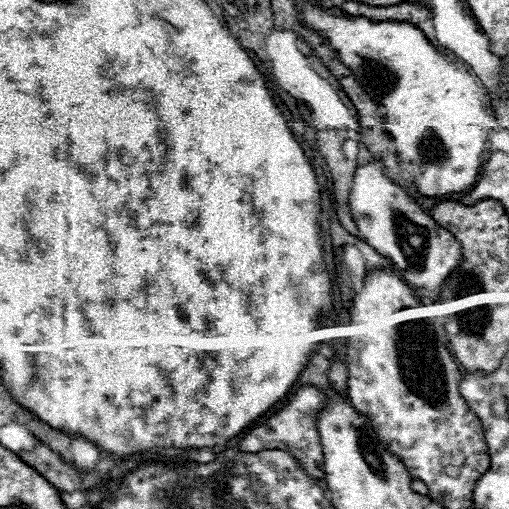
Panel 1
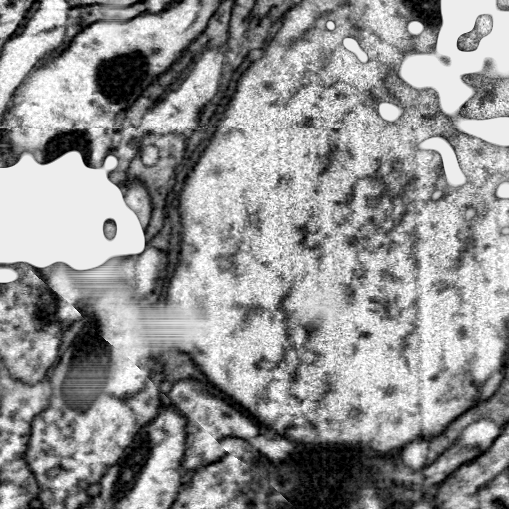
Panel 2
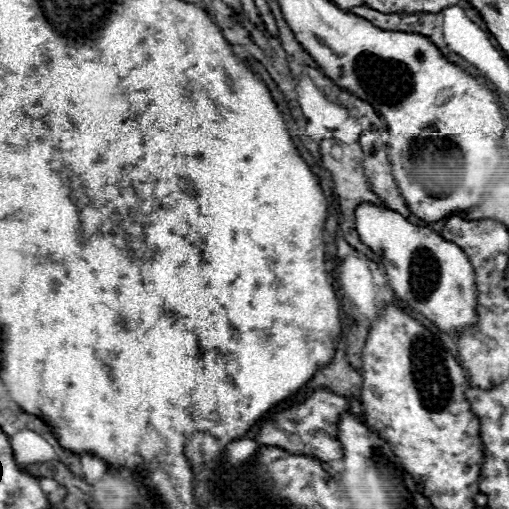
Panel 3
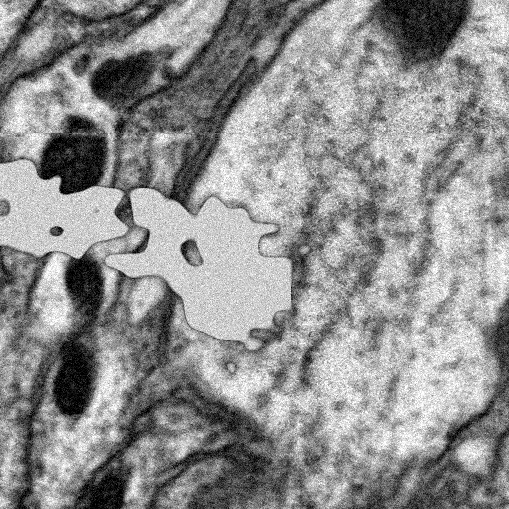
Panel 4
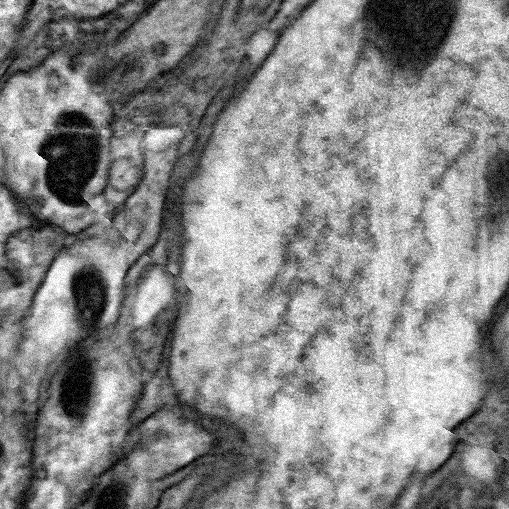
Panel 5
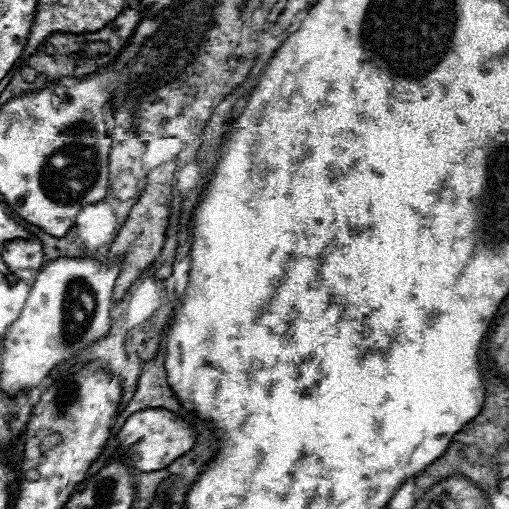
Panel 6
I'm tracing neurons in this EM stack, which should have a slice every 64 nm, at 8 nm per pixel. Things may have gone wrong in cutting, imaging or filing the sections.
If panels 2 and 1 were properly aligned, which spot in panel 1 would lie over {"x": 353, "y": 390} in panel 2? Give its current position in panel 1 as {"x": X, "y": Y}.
{"x": 150, "y": 399}

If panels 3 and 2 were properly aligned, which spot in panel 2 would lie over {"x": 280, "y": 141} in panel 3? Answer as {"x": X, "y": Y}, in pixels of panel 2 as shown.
{"x": 223, "y": 136}

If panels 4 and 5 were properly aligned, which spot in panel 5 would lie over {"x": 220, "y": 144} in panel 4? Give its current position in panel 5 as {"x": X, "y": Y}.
{"x": 215, "y": 140}

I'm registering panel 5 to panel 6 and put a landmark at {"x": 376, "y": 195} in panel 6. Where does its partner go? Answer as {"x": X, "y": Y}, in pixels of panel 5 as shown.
{"x": 369, "y": 197}

